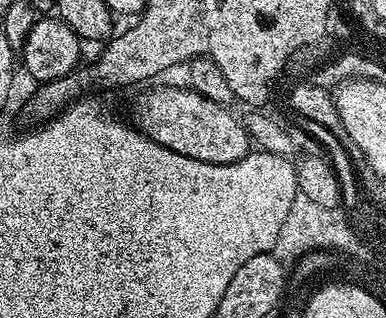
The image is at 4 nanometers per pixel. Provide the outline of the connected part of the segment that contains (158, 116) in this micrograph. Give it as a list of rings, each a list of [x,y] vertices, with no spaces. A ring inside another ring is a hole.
[[[188,85],[183,87],[152,87],[136,103],[131,122],[137,131],[174,153],[194,157],[207,163],[237,163],[250,154],[248,131],[231,110],[208,100]]]

